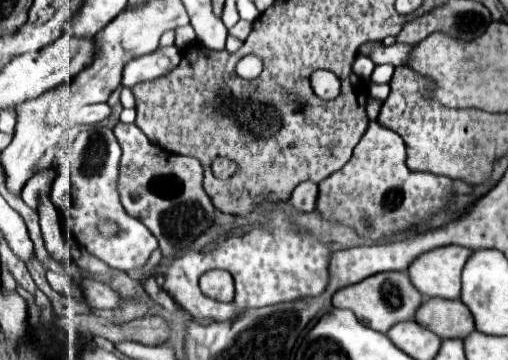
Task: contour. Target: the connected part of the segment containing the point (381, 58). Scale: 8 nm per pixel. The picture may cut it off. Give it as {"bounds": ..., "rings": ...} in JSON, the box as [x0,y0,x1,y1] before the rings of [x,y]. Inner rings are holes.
{"bounds":[370,44,414,66],"rings":[[[392,44],[392,46],[380,46],[370,54],[370,60],[374,64],[392,64],[392,66],[404,66],[410,60],[414,46],[406,44]]]}

